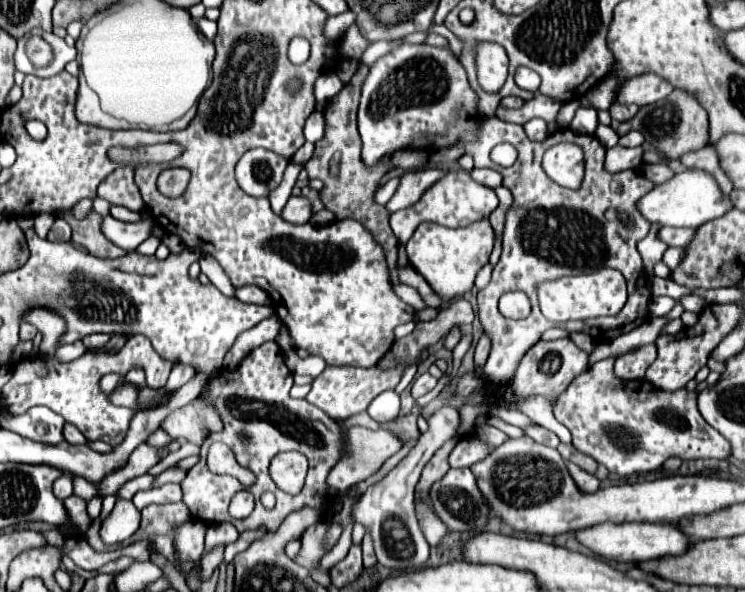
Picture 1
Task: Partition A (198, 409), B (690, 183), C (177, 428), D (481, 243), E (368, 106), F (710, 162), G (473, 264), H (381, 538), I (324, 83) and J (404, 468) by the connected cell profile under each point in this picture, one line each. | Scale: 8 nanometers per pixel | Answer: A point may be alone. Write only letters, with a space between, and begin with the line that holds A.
A C
B
D G
E
F
H J
I

